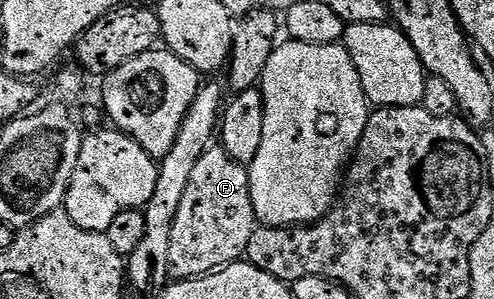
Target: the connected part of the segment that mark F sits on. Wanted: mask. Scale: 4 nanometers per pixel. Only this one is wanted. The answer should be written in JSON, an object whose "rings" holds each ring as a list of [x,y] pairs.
{"rings":[[[211,147],[200,155],[200,163],[188,179],[184,199],[180,199],[180,211],[176,211],[176,223],[172,223],[172,247],[168,247],[170,277],[174,281],[189,281],[191,277],[205,277],[206,274],[232,265],[245,258],[248,239],[252,239],[256,228],[252,195],[250,194],[250,170],[232,159],[220,147]]]}

